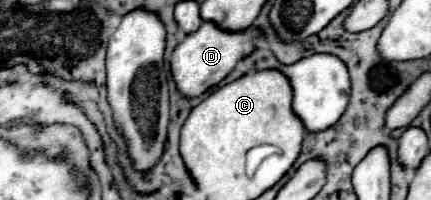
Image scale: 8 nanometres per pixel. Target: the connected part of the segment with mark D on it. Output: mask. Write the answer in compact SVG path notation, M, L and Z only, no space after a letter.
M203 23L195 33L187 35L171 55L171 75L179 93L183 97L199 97L207 89L215 87L235 69L235 63L239 59L247 57L255 49L253 39L257 33L259 33L257 29L243 33L227 33L211 23Z

